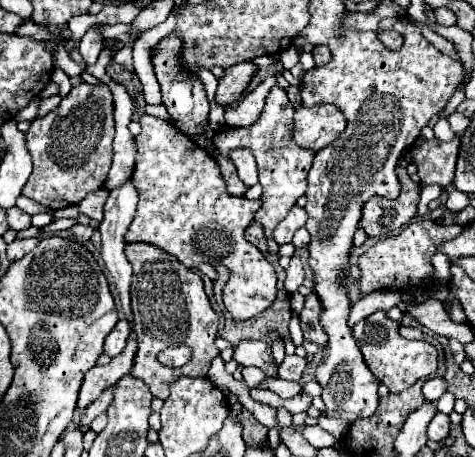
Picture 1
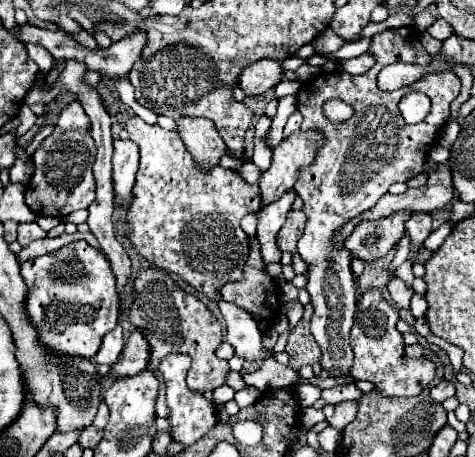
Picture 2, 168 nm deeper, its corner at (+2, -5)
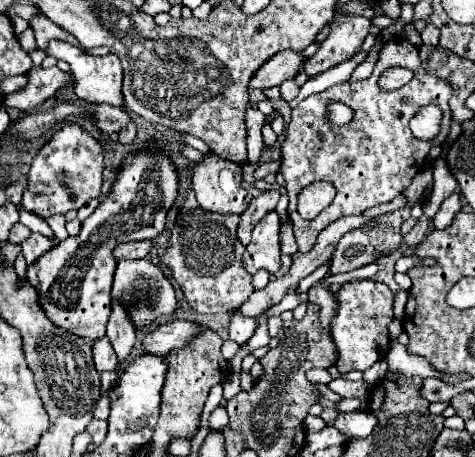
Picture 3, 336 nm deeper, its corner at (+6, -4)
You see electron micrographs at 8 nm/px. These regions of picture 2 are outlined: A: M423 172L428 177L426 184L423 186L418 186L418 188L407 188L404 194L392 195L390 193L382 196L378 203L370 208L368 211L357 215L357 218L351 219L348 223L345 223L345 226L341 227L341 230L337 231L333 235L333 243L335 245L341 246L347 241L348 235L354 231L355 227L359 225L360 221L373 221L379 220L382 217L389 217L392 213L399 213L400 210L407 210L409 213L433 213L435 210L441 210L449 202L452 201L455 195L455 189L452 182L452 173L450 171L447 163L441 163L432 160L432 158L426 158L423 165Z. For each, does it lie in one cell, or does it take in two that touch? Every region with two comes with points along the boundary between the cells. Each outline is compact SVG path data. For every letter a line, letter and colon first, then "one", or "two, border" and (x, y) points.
A: one

